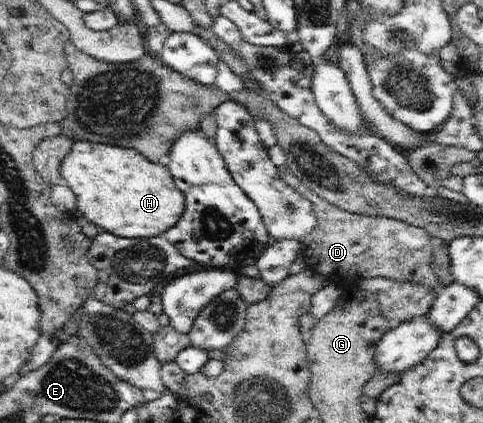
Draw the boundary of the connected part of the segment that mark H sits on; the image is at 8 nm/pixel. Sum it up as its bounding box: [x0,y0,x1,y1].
[61,142,186,238]

